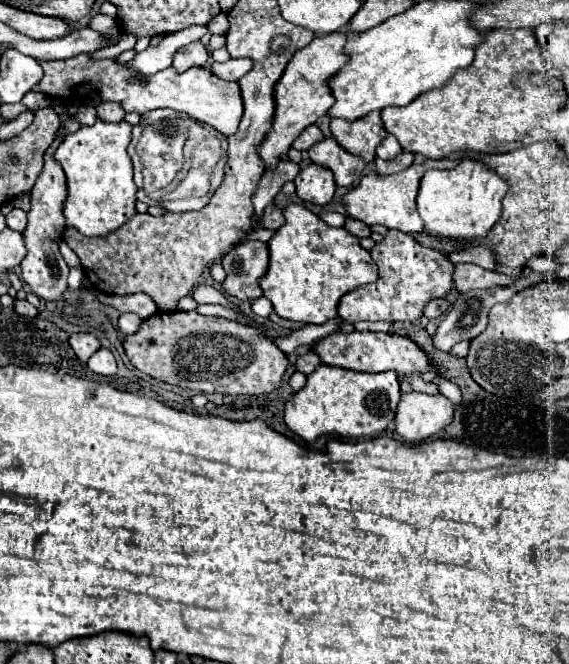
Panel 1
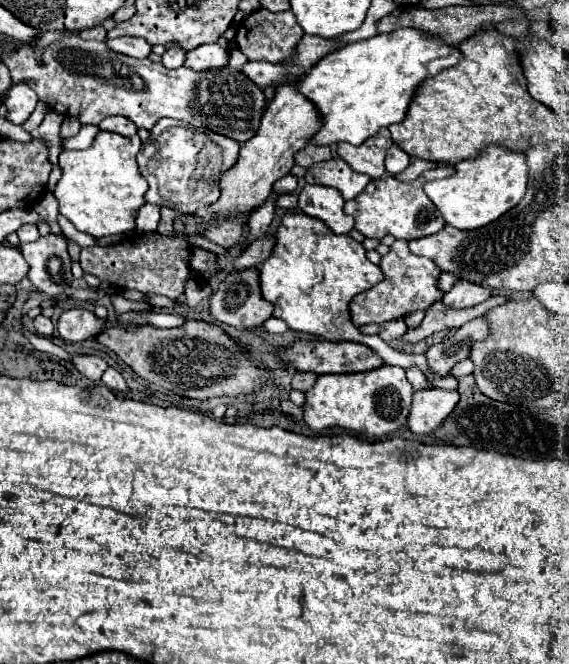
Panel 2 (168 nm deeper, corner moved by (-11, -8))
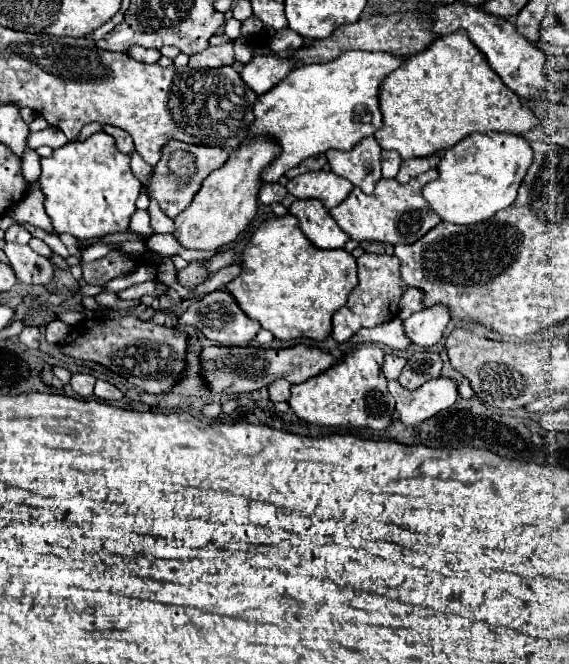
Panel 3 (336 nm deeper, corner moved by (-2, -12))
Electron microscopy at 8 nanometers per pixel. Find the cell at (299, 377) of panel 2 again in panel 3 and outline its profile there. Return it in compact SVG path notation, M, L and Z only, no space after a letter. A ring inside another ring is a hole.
M276 380L274 384L270 384L268 386L268 390L270 390L270 400L272 402L280 402L280 400L288 400L290 398L290 382L286 382L286 380Z

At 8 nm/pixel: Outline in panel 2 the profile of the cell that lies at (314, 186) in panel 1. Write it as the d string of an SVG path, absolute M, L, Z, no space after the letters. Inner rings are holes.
M307 184L299 194L299 210L307 216L319 218L335 234L349 234L353 230L353 220L343 212L345 200L335 192L335 188L311 186Z

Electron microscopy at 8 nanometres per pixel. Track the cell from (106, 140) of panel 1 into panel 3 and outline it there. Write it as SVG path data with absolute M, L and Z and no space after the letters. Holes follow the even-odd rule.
M98 132L84 142L68 142L62 148L56 148L50 158L42 158L40 186L46 194L46 212L52 218L56 234L72 234L78 240L98 240L108 234L126 232L130 218L136 212L136 198L142 192L140 180L132 174L130 156L122 154L116 148L116 142L106 132Z

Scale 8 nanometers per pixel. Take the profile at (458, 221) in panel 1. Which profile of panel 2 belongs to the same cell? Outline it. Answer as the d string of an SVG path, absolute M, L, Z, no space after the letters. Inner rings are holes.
M491 144L483 148L483 152L477 158L461 160L453 168L453 176L427 182L425 194L439 208L445 222L459 230L475 230L497 220L507 210L519 204L527 188L529 168L525 162L525 154L503 148L501 144Z

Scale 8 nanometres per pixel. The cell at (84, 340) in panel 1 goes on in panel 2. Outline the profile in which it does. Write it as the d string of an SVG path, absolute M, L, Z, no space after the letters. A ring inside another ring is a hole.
M73 356L75 368L89 380L99 382L101 374L107 370L107 362L97 356Z

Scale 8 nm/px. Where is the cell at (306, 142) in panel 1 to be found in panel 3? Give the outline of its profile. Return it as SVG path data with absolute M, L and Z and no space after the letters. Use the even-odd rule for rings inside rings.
M324 154L310 156L310 158L306 158L304 162L300 162L298 166L290 168L290 170L286 172L286 176L288 176L288 178L294 178L294 176L304 174L304 172L310 172L310 170L322 170L322 168L324 168L324 164L326 164L326 156L324 156Z

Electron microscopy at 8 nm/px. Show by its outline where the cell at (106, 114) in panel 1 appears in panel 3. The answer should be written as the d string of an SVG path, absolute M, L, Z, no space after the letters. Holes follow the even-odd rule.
M106 124L106 126L102 126L102 130L104 130L106 134L112 134L112 136L114 136L114 140L116 140L116 146L120 148L120 152L124 152L124 154L130 154L130 152L134 150L132 136L130 136L128 132L124 132L122 128L116 128L116 126L110 126L110 124Z

